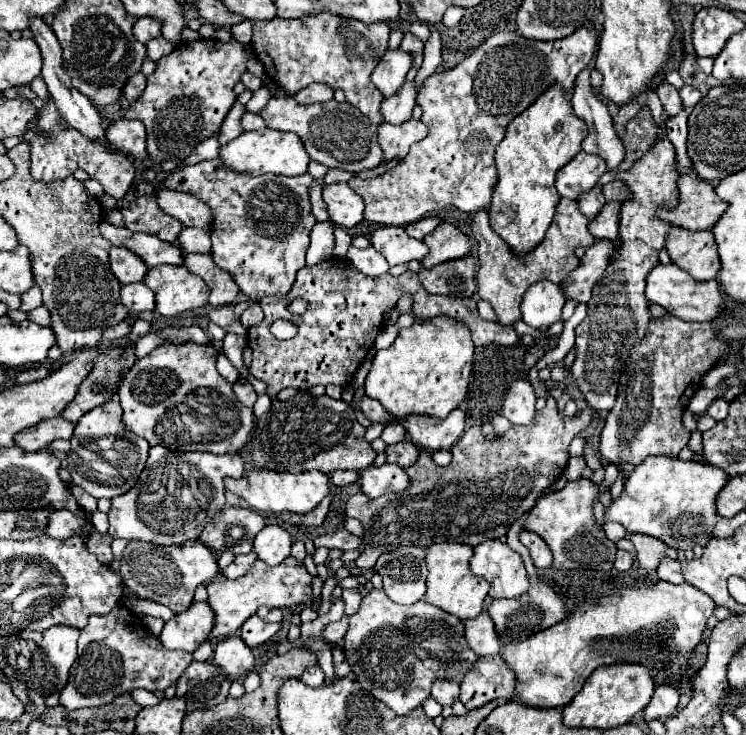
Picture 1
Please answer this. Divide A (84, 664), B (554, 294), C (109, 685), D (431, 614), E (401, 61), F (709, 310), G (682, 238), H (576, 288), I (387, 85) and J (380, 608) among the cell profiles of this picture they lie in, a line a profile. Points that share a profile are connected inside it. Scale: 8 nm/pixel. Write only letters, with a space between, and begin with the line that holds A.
A C
B
D J
E I
F
G
H

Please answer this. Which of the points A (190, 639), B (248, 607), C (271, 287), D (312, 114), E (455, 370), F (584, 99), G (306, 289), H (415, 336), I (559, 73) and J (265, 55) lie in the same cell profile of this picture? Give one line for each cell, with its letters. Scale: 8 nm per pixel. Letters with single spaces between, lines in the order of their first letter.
A
B
C
D
E H
F
G
I
J

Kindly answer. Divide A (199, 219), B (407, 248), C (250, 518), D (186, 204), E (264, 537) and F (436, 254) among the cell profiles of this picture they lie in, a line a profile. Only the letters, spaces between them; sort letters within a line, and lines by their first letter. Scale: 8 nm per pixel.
A D
B
C
E
F

